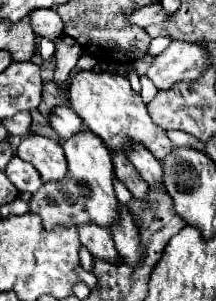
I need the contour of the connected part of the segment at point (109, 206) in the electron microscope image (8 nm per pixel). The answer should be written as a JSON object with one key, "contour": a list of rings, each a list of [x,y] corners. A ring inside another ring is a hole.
{"contour":[[[81,130],[63,142],[63,150],[67,154],[67,174],[59,182],[45,182],[37,194],[31,198],[31,212],[39,214],[45,220],[45,228],[53,228],[53,224],[85,224],[97,222],[103,228],[111,228],[117,220],[117,196],[113,192],[113,164],[111,152],[103,144],[103,140],[91,130]]]}

